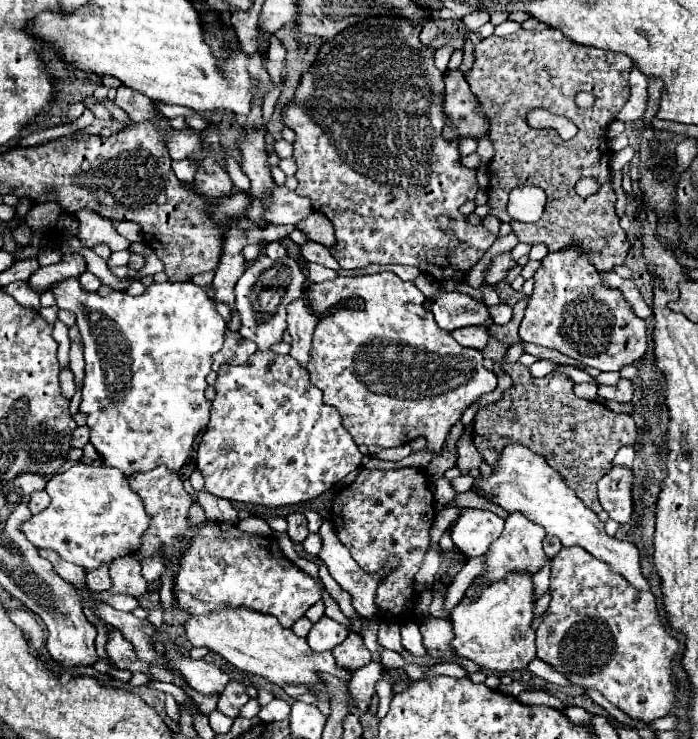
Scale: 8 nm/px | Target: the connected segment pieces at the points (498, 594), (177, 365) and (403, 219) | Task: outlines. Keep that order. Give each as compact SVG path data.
M510 572L490 584L472 582L460 604L452 610L456 634L452 646L456 654L490 672L524 670L536 658L536 630L532 628L536 600L530 572Z
M70 276L60 280L52 290L50 290L56 298L56 306L58 308L66 308L70 312L76 314L76 324L80 328L82 334L82 344L84 344L84 360L86 360L86 376L84 376L84 386L82 386L82 404L80 410L88 414L88 426L92 428L90 432L90 442L94 444L94 448L100 452L100 456L104 458L104 464L114 466L118 470L122 470L124 476L130 476L134 472L146 472L152 470L160 464L166 464L168 468L176 468L180 470L190 456L194 438L198 436L198 432L208 424L208 416L210 416L210 402L204 396L204 390L208 388L206 376L210 374L210 366L212 366L212 354L216 354L222 346L222 338L224 338L224 330L226 330L226 322L222 320L222 316L218 316L214 312L214 304L210 302L210 298L202 292L200 286L196 286L194 282L166 282L166 284L152 284L148 286L148 290L142 296L130 296L126 292L112 292L108 296L100 296L98 292L88 292L80 286L78 278Z
M370 18L366 22L360 22L332 40L324 42L324 48L318 54L318 64L314 64L304 76L296 90L294 102L288 104L288 108L282 112L284 122L288 128L296 132L294 142L294 160L298 164L296 178L298 178L298 196L306 196L312 200L312 208L320 210L328 216L328 220L334 224L336 230L336 246L332 248L332 256L338 260L340 268L352 270L352 268L366 268L372 264L412 264L418 266L424 274L430 274L434 280L462 280L470 266L474 266L484 252L492 246L496 236L490 236L488 230L482 228L482 224L472 226L466 222L466 216L460 214L458 206L462 206L468 200L474 200L478 186L476 186L476 172L468 170L460 164L458 154L458 142L448 142L442 138L442 124L446 124L446 114L442 112L442 100L444 100L444 80L442 72L434 66L434 48L420 44L418 40L420 26L406 24L398 18Z

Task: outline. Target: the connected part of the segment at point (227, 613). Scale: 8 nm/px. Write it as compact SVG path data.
M218 608L206 618L192 616L184 624L184 628L192 646L204 646L210 652L220 654L224 660L228 660L242 672L262 676L278 686L302 684L308 688L316 688L324 684L320 674L334 674L346 684L350 684L352 680L352 672L338 666L332 652L314 652L308 646L306 638L296 636L290 628L282 628L278 620L274 620L274 616L270 614L260 614L246 608Z

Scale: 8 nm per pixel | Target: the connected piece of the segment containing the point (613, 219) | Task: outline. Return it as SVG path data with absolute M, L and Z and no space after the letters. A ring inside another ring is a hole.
M520 30L506 38L488 36L474 46L474 62L464 76L472 92L486 104L486 114L490 114L494 158L490 162L488 214L510 222L518 242L544 242L550 252L554 252L580 240L582 246L590 250L590 262L598 272L612 272L614 266L624 264L630 244L614 210L616 194L610 184L610 156L606 156L610 146L606 134L608 124L628 102L630 68L630 56L576 44L560 30ZM578 90L588 90L596 96L592 110L580 110L574 104ZM536 108L570 118L578 126L578 134L566 142L554 128L538 130L528 126L526 114ZM584 176L592 176L600 184L598 192L588 198L580 198L574 190L576 180ZM524 184L540 186L548 196L546 210L534 224L514 222L506 212L508 194Z

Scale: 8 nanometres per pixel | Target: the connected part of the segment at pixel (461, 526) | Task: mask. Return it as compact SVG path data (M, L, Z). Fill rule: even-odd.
M464 508L452 526L452 540L466 556L486 554L494 540L502 534L504 520L490 510Z

